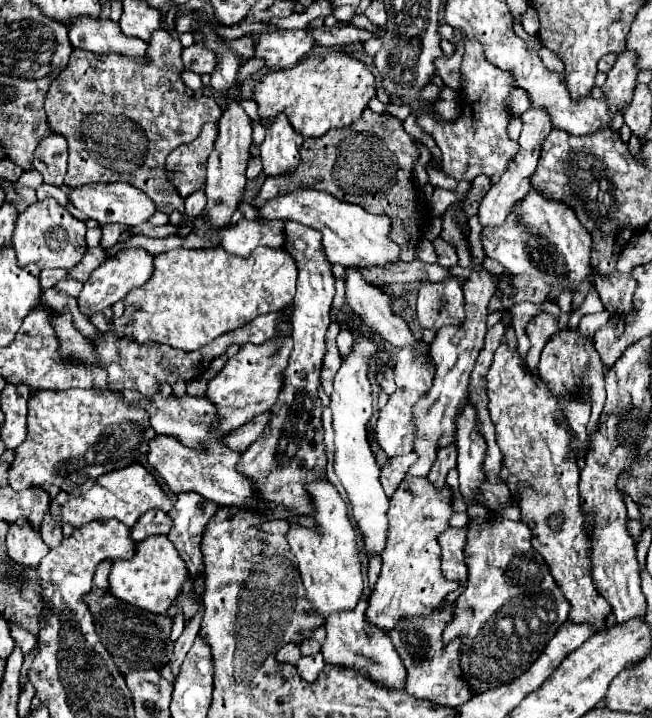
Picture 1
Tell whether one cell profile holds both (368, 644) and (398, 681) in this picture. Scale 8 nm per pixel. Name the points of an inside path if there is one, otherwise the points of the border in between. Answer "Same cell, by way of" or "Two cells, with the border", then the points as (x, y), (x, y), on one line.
Same cell, by way of (384, 658)

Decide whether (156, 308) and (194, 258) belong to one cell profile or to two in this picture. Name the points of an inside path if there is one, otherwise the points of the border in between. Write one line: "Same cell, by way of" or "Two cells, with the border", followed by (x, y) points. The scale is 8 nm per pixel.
Same cell, by way of (160, 306), (181, 307)

